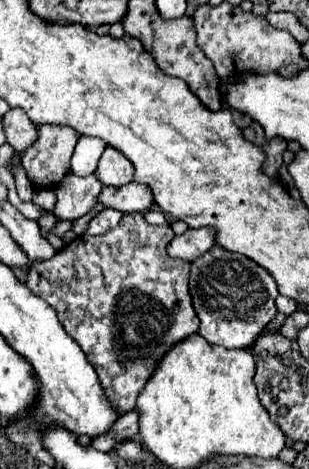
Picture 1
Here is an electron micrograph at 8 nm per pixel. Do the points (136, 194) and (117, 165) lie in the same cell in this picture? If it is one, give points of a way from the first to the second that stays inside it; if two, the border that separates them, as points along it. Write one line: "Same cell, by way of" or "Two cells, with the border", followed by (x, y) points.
Two cells, with the border (103, 186), (123, 187), (124, 185), (128, 185), (128, 183), (133, 182)

